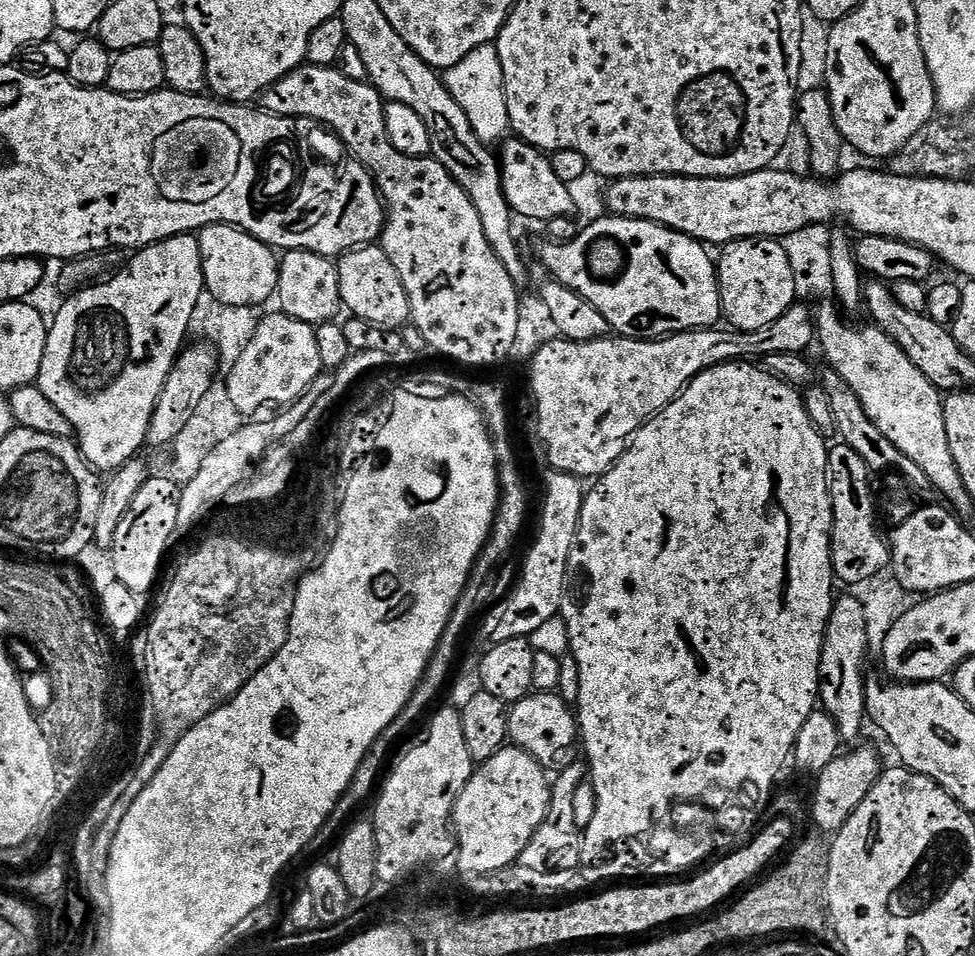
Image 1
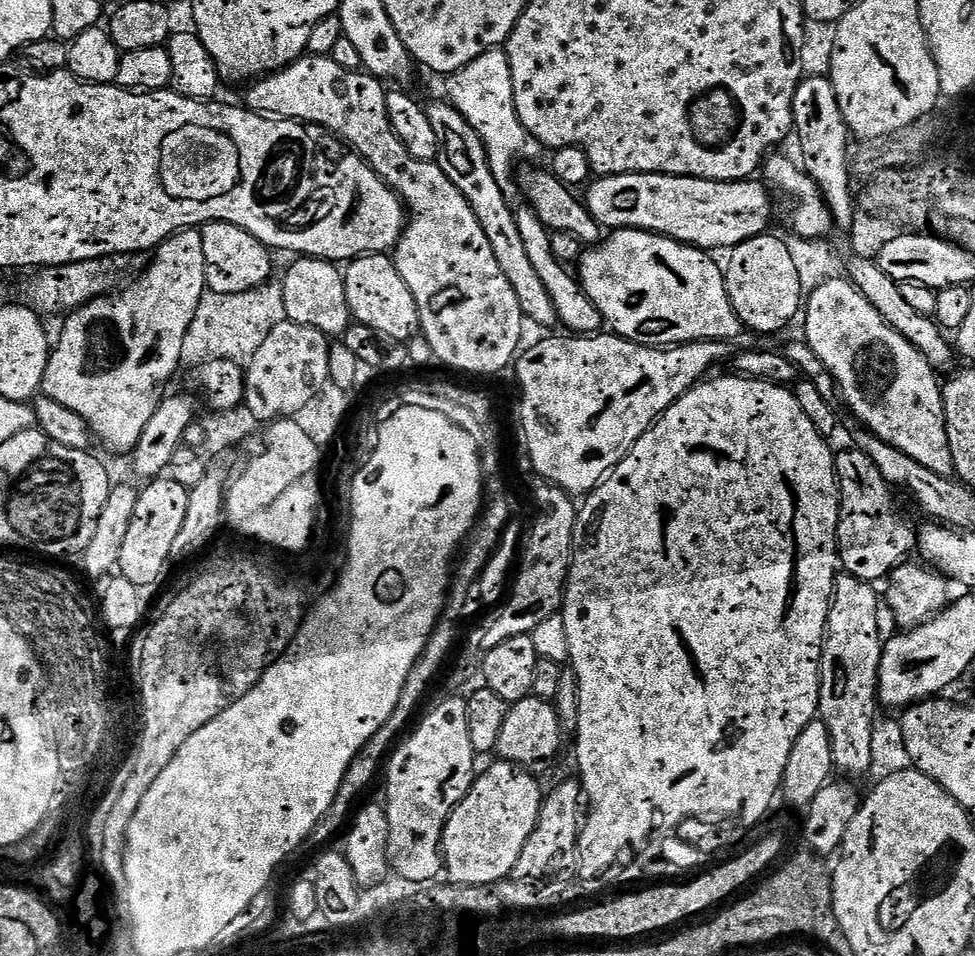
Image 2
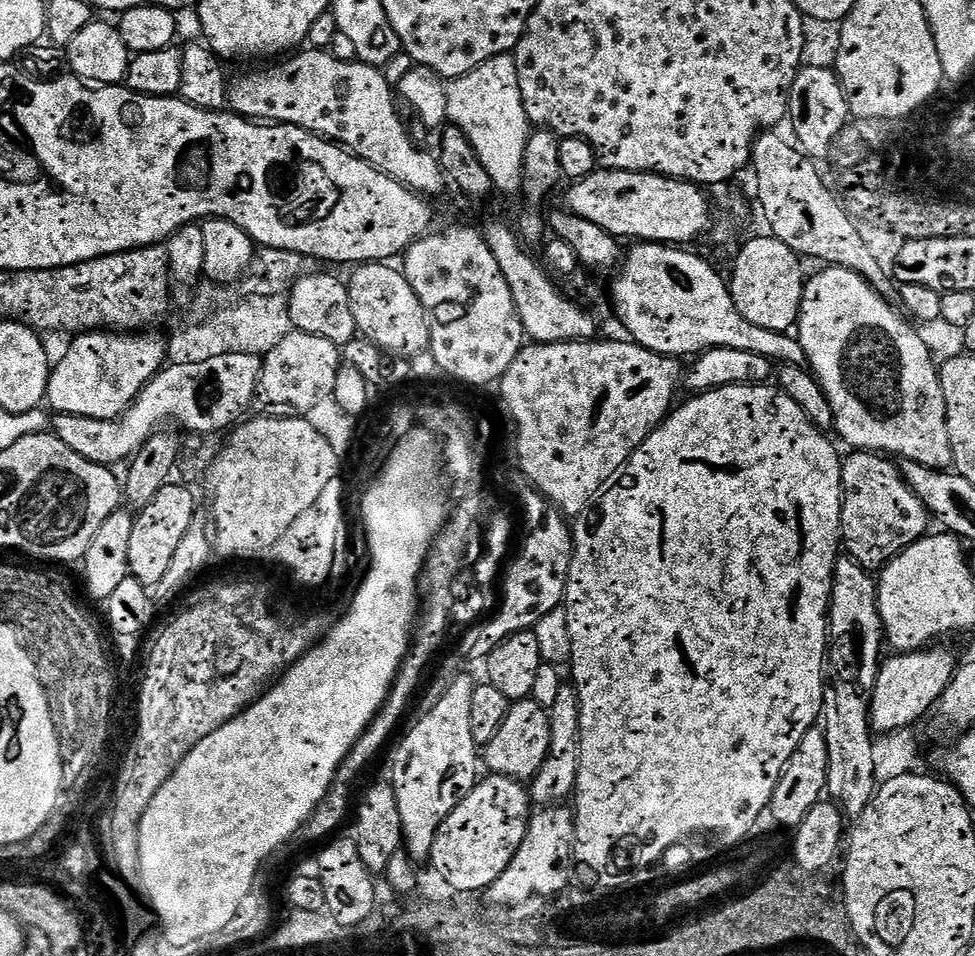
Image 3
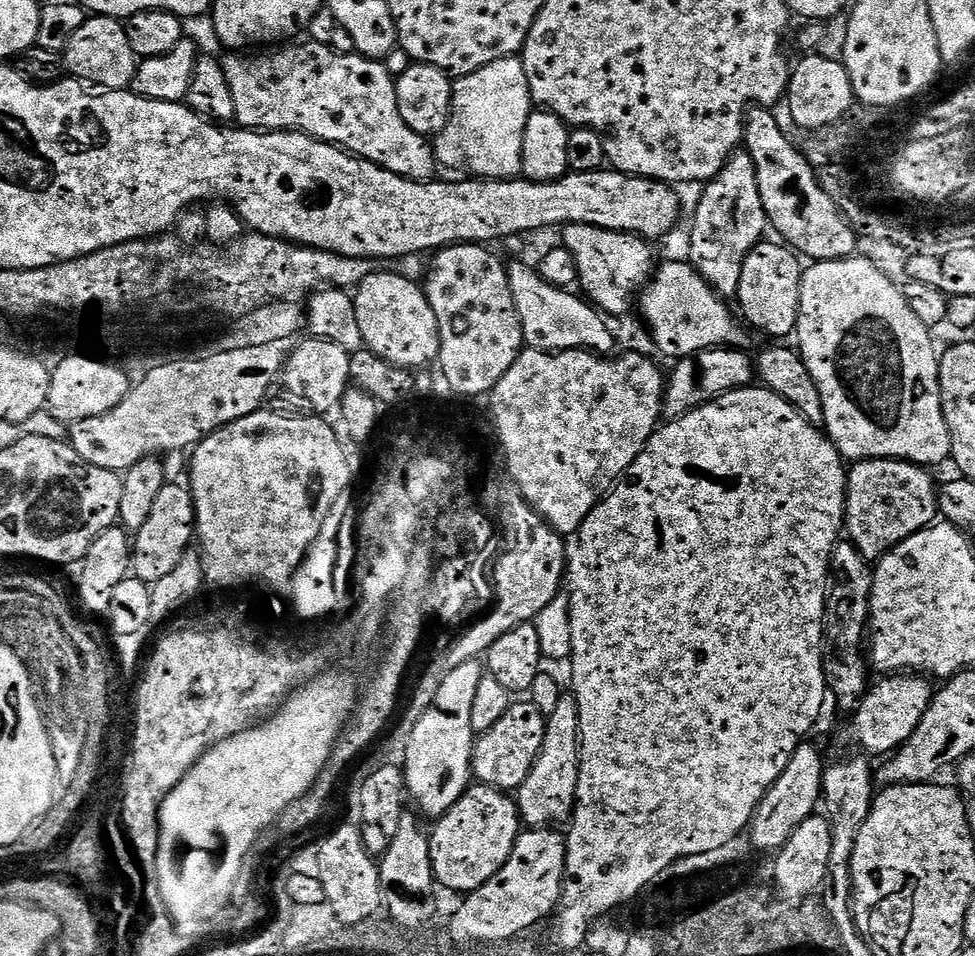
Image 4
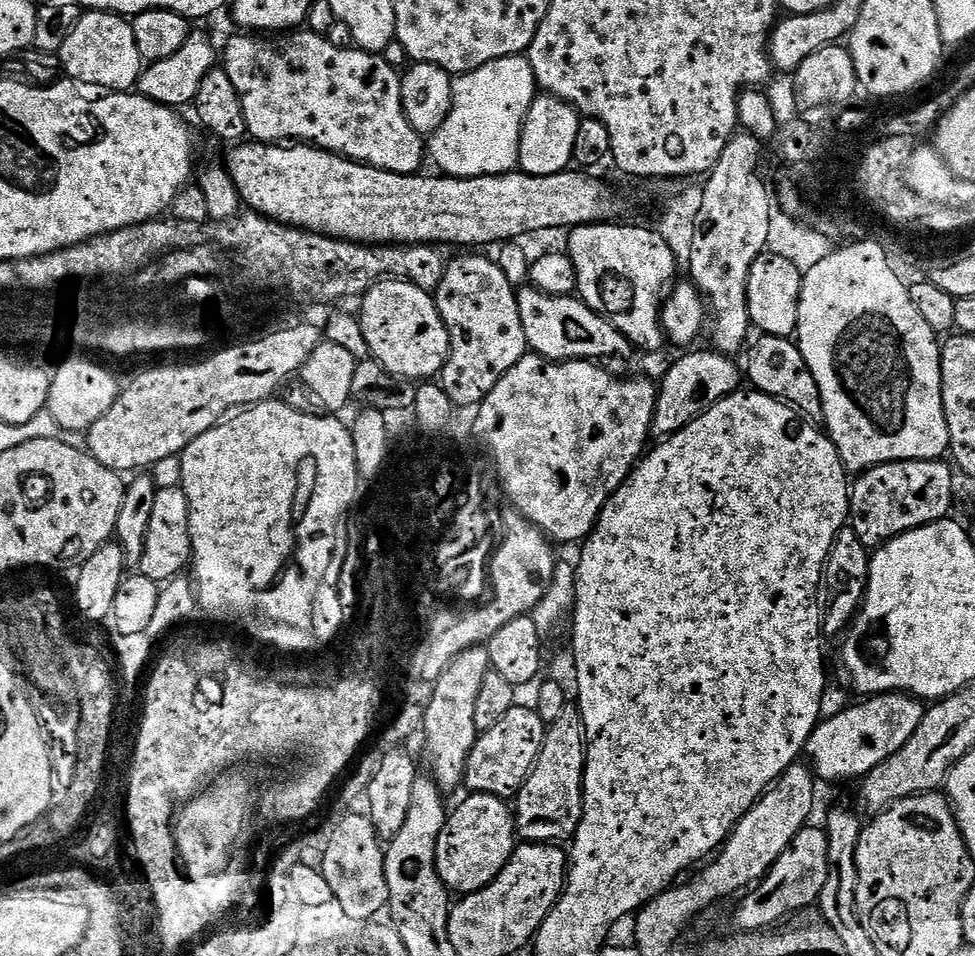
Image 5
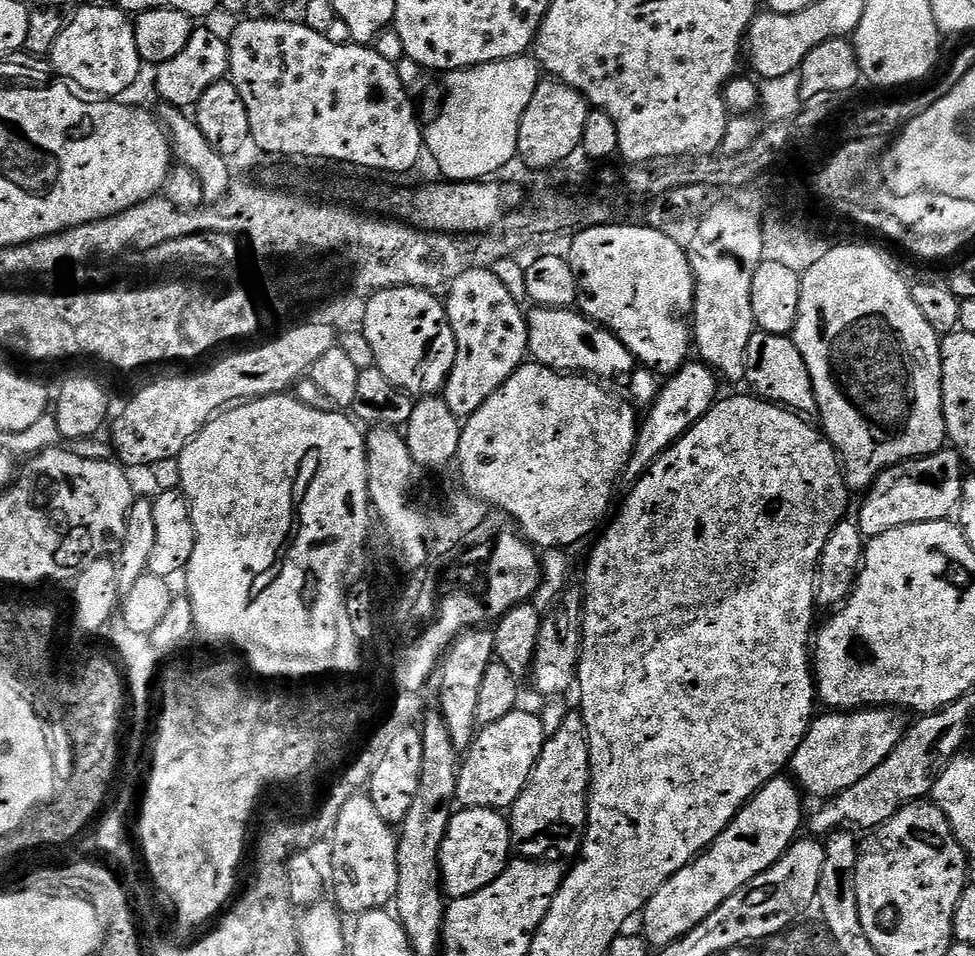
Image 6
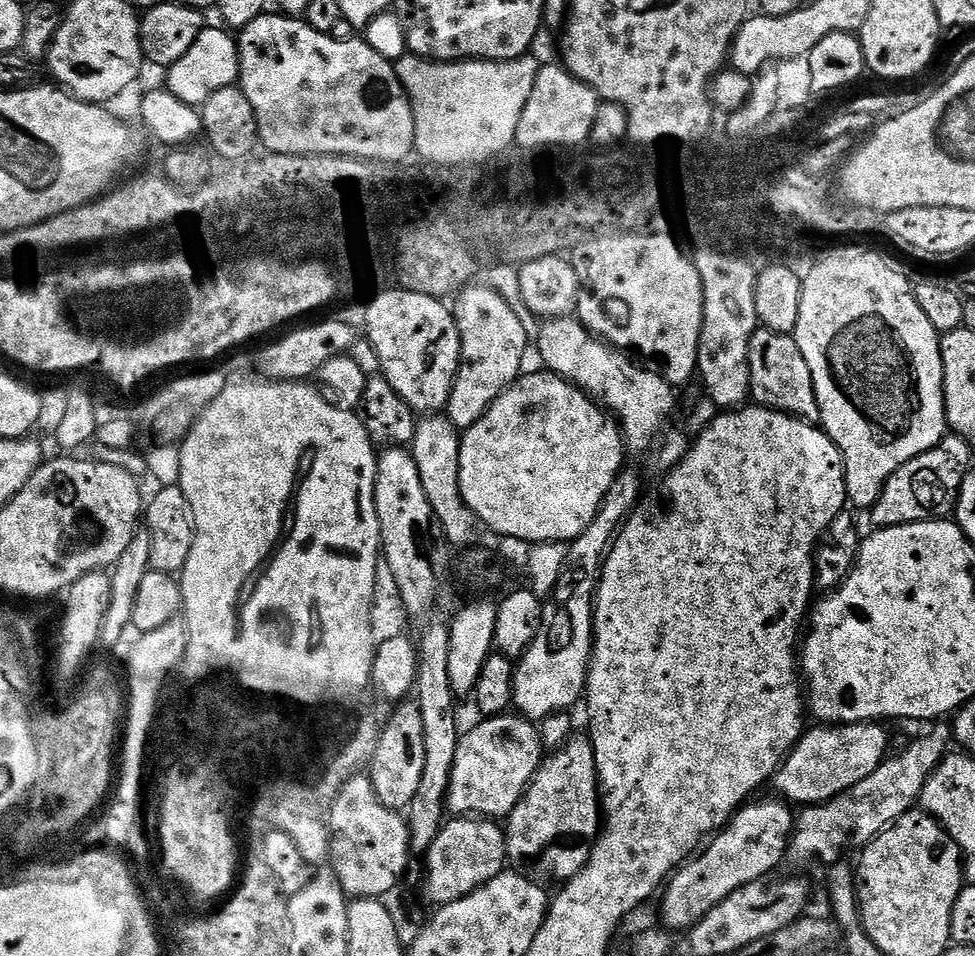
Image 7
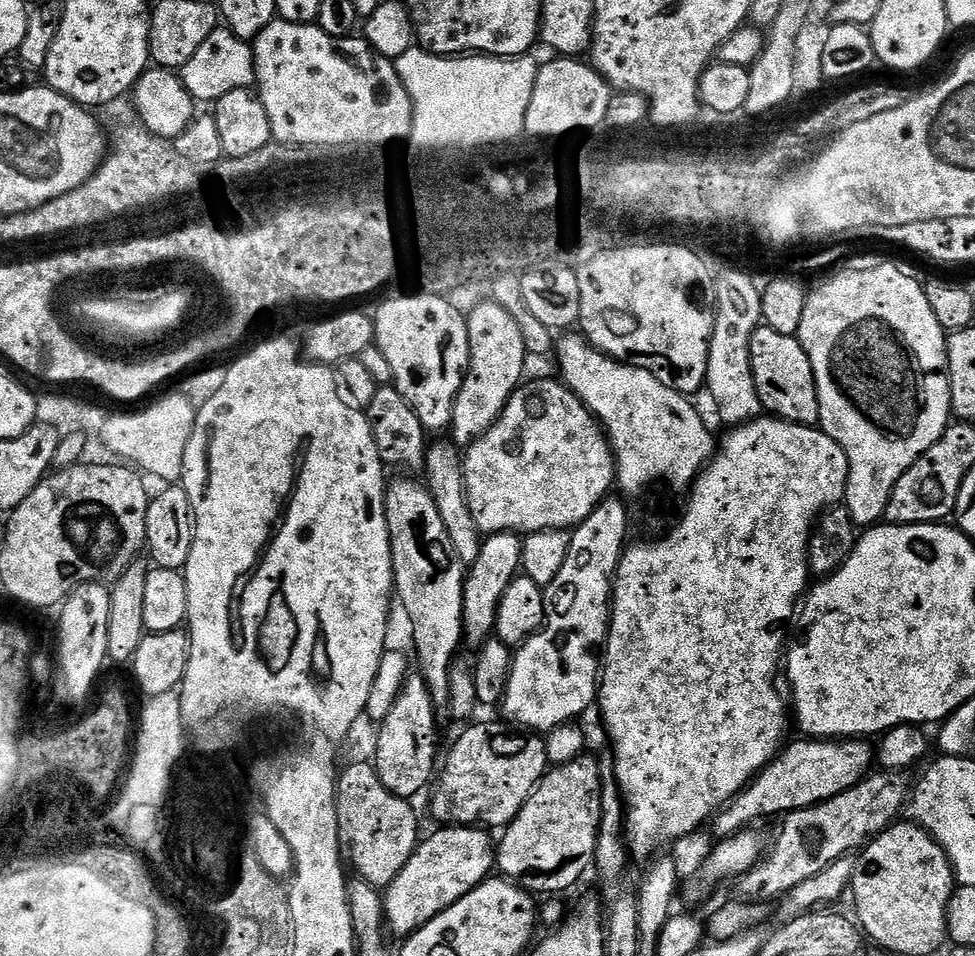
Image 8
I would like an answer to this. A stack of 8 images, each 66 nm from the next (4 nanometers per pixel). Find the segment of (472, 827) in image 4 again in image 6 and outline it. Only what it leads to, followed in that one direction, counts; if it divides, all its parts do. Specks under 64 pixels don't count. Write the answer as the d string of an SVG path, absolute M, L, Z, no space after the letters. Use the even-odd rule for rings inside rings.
M465 808L453 811L452 821L448 823L448 829L444 835L444 841L440 847L440 878L442 888L449 897L459 898L469 896L494 882L504 873L510 863L510 855L513 851L512 829L503 811L494 808Z

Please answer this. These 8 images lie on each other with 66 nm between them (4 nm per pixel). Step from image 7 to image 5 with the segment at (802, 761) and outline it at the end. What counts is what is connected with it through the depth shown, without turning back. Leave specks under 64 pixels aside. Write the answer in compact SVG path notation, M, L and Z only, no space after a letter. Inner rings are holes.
M883 692L880 696L869 696L863 702L856 702L853 708L844 708L837 716L821 719L820 723L810 734L808 747L806 749L807 759L810 767L821 781L824 780L852 780L863 778L868 773L875 770L879 764L886 762L906 742L910 742L910 734L918 730L918 722L922 722L926 711L925 705L914 696L909 696L903 692Z

